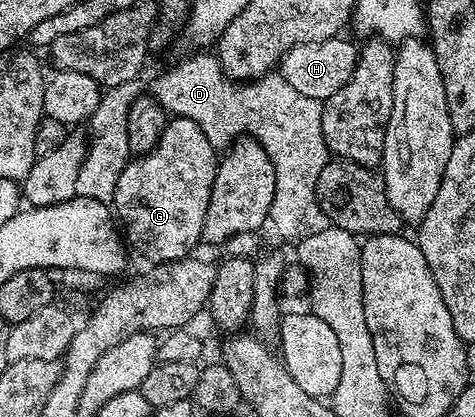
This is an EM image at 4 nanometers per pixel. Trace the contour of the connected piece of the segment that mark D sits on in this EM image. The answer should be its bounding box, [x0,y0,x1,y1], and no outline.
[149,50,329,242]

